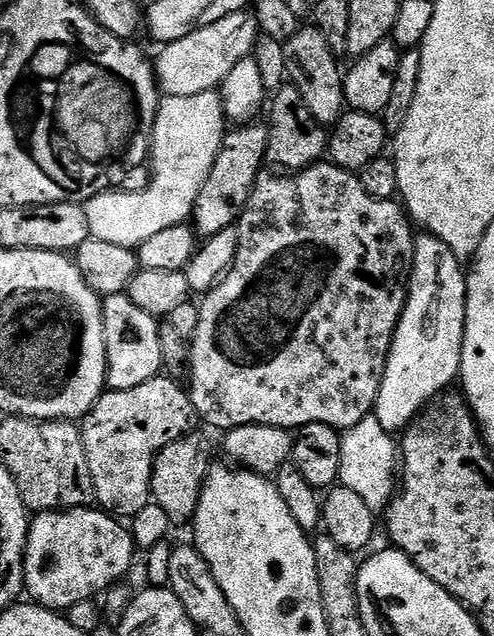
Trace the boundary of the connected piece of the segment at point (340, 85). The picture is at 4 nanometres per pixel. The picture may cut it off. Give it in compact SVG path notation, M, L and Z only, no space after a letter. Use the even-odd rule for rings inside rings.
M301 27L290 40L284 42L286 51L287 80L295 85L296 90L302 95L306 108L310 115L318 119L318 123L325 127L331 127L340 120L346 111L344 99L344 73L338 62L337 54L326 43L326 37L322 31L315 27Z

